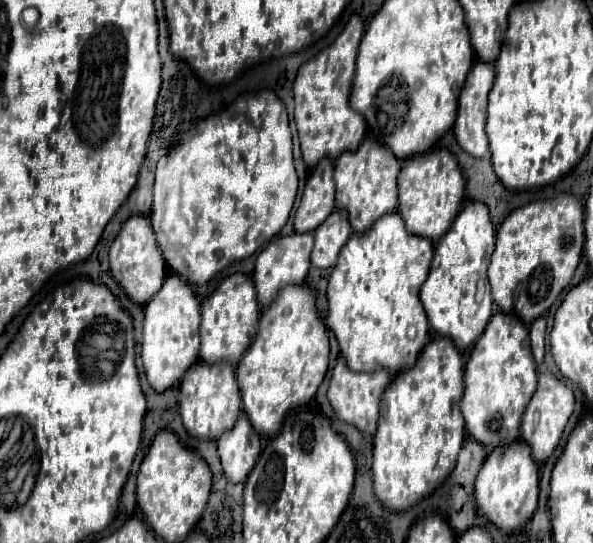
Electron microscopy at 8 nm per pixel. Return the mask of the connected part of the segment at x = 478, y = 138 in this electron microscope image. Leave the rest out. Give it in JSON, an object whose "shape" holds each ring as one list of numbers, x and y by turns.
{"shape":[[477,61,467,75,467,83,459,95,459,115,455,119,455,139,461,149,473,157,485,157,489,153,489,141,485,133,487,97,495,81,495,69,491,63]]}

